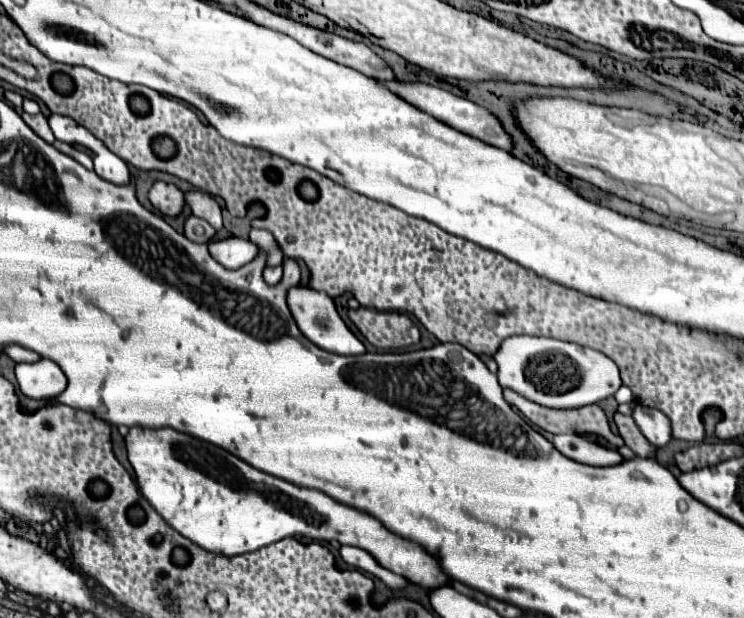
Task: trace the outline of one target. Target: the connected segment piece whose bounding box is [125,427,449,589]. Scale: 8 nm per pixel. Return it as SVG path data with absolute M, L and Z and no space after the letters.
M131 427L125 443L143 497L167 525L207 551L231 557L295 535L315 541L337 539L341 545L365 549L381 567L423 589L437 589L449 583L439 561L425 547L391 533L373 515L343 505L321 491L297 487L263 473L217 445L171 427Z

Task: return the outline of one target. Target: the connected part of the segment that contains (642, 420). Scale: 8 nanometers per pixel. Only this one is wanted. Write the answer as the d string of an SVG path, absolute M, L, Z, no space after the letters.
M635 405L631 413L641 432L647 432L647 441L655 447L664 447L671 441L671 421L659 409Z

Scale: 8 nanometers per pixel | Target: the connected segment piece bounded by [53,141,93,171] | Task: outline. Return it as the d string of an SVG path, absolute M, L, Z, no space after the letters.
M55 141L53 143L53 147L55 149L59 149L61 153L65 153L65 155L69 155L71 159L75 159L77 163L81 163L85 169L93 169L93 161L91 161L91 157L87 155L87 153L83 153L83 151L77 151L75 147L71 147L71 145L67 145L67 143L61 143L61 141Z

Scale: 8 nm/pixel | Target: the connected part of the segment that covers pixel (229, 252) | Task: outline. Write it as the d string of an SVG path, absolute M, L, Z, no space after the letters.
M229 237L223 241L209 243L209 253L225 269L239 269L259 255L259 247L249 239Z

